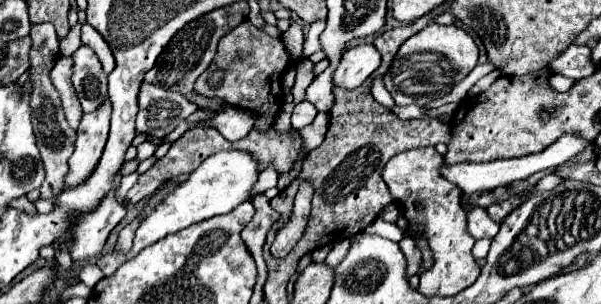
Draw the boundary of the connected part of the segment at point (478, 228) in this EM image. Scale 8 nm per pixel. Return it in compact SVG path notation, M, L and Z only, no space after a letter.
M474 207L468 213L468 233L474 239L484 239L484 237L494 239L494 235L498 233L498 229L500 229L500 223L492 221L482 207Z

